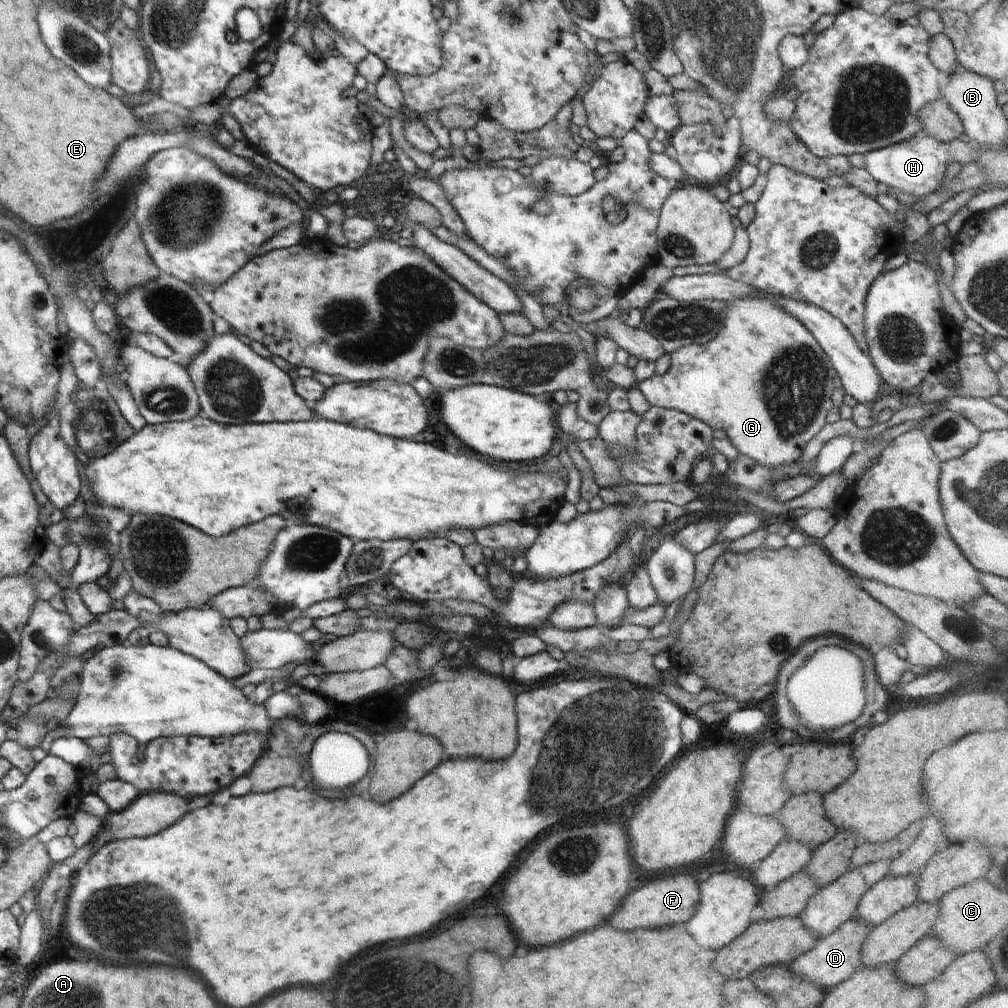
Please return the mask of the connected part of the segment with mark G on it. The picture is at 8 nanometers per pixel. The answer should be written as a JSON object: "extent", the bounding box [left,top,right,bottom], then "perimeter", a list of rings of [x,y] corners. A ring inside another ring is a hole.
{"extent":[636,293,837,468],"perimeter":[[[760,293],[726,302],[722,328],[712,340],[681,346],[670,353],[671,364],[666,374],[656,374],[636,387],[651,407],[685,412],[712,428],[722,428],[739,454],[746,454],[762,466],[780,468],[796,462],[804,447],[827,423],[837,372],[808,328]]]}

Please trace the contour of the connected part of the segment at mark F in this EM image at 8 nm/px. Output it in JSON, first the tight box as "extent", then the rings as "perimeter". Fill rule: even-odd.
{"extent":[612,873,700,930],"perimeter":[[[678,873],[672,875],[672,878],[654,880],[648,886],[638,888],[626,898],[622,908],[614,914],[612,926],[618,930],[642,930],[642,928],[664,928],[664,926],[688,922],[696,914],[700,904],[700,881],[694,876]]]}

